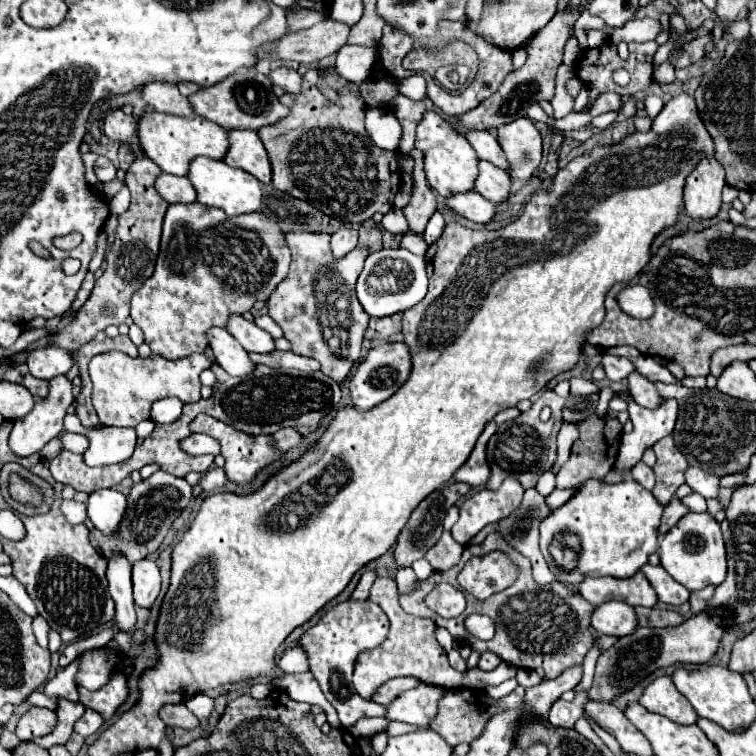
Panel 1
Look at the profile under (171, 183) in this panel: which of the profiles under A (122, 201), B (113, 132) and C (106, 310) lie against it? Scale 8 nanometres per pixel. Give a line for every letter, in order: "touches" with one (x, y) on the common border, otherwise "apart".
A: apart
B: apart
C: touches (157, 191)

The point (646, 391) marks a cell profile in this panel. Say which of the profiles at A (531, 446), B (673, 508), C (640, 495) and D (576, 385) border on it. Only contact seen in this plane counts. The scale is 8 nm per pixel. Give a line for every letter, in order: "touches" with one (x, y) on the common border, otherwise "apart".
A: apart
B: apart
C: apart
D: apart

